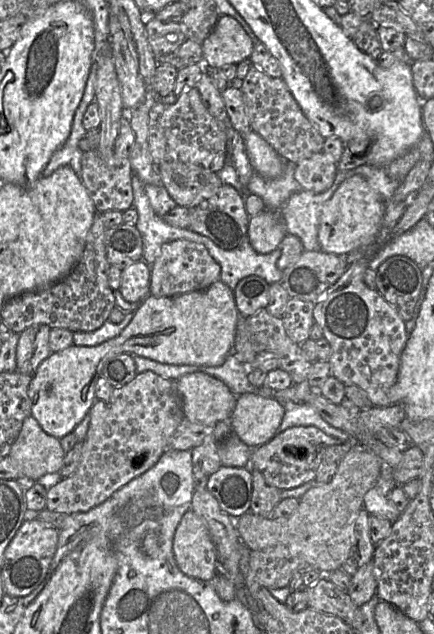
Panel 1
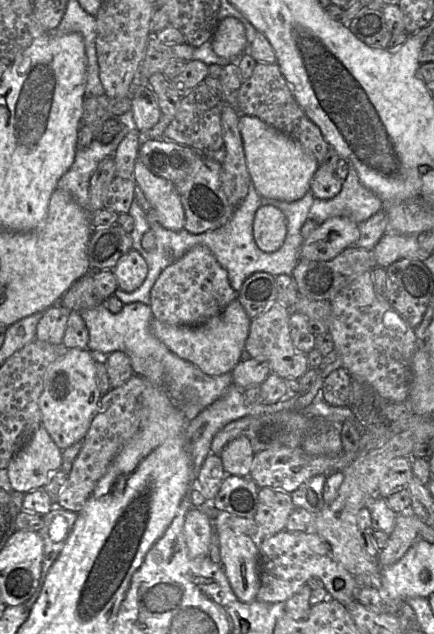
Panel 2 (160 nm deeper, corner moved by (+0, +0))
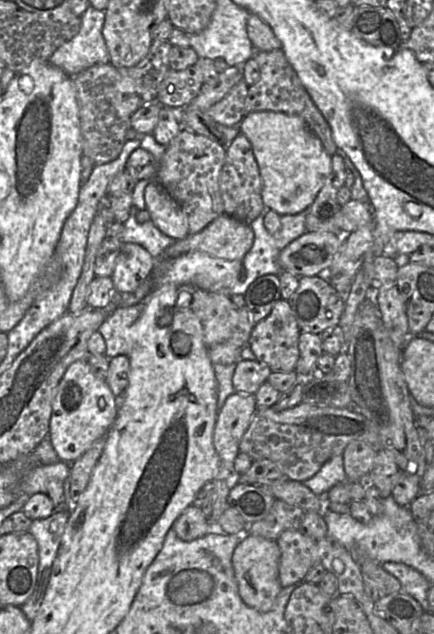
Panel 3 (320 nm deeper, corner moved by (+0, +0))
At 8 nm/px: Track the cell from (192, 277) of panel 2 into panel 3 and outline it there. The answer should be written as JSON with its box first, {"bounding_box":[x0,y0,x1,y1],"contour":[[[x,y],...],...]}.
{"bounding_box":[180,285,254,348],"contour":[[[181,285],[180,292],[191,294],[190,308],[199,318],[204,333],[204,343],[210,347],[218,343],[230,342],[240,348],[248,344],[254,323],[246,306],[244,296],[234,294],[228,289],[220,289],[218,292],[210,292],[193,285]]]}

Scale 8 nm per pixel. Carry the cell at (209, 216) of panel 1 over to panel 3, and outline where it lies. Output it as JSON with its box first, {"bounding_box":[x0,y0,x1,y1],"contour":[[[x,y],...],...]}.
{"bounding_box":[157,128,226,234],"contour":[[[187,128],[166,146],[158,164],[157,181],[178,203],[188,221],[189,234],[203,230],[210,222],[224,213],[219,189],[219,177],[226,155],[226,146],[199,135]]]}

